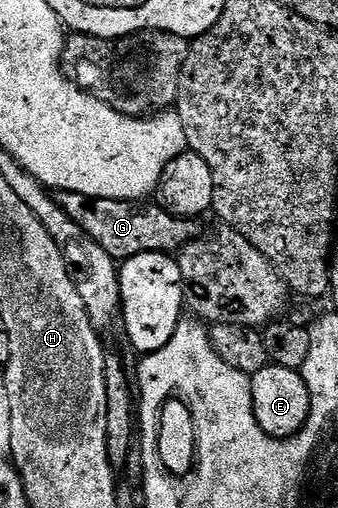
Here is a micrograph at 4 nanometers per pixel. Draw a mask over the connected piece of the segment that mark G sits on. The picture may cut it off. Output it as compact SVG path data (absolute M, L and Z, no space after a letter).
M58 191L55 201L97 243L97 247L105 250L116 262L128 261L131 257L144 255L175 255L184 245L200 236L200 222L185 217L174 217L157 203L143 201L118 201L117 199L97 199L89 195L81 195L77 191Z

